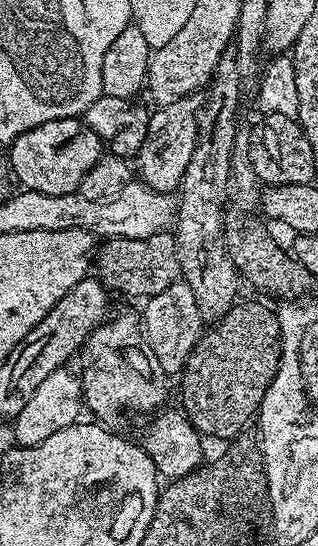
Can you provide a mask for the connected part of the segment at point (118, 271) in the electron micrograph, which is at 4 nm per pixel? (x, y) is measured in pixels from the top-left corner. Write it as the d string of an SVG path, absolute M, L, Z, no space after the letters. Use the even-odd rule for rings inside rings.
M162 230L145 239L108 239L105 244L95 252L94 271L113 292L144 295L143 298L149 300L162 293L162 289L170 289L170 285L181 278L176 237L171 230Z

